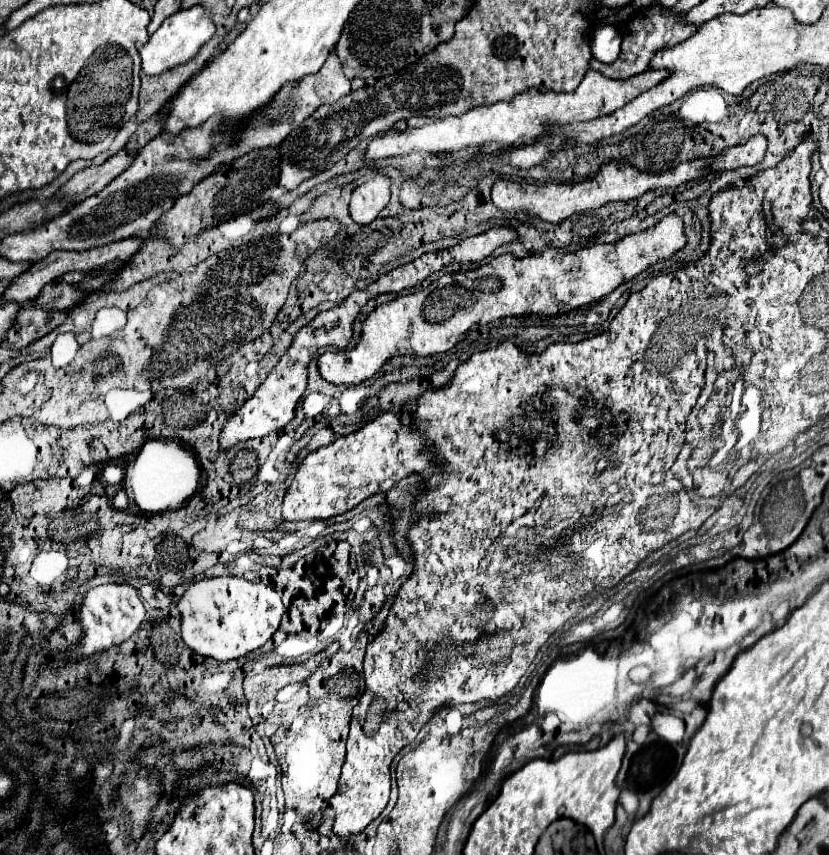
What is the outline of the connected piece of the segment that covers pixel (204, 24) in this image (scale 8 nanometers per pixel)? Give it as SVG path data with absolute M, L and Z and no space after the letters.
M193 5L189 9L179 9L177 13L173 13L161 23L161 27L149 37L149 41L139 51L141 61L143 61L143 71L147 75L159 75L171 67L183 65L185 61L193 59L197 51L201 49L201 45L205 45L213 35L215 35L215 25L209 13L205 11L205 7Z

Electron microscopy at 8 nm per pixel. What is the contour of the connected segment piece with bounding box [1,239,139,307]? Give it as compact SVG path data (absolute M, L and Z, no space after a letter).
M121 239L121 241L115 241L115 243L109 243L109 245L103 245L103 247L97 247L97 249L89 249L89 251L53 251L49 253L45 259L37 261L29 271L25 271L23 275L15 277L9 287L5 289L1 301L7 303L7 301L15 301L17 305L25 307L29 305L37 293L41 291L43 285L51 283L51 281L57 281L61 279L65 273L71 273L71 271L83 271L83 273L89 273L93 269L99 269L103 267L105 263L111 263L111 261L129 261L129 257L139 249L139 241L137 239Z

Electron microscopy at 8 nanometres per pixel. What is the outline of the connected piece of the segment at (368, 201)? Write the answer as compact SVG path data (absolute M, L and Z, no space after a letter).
M377 173L353 191L349 211L355 223L369 225L379 215L379 211L389 203L389 185L389 177Z

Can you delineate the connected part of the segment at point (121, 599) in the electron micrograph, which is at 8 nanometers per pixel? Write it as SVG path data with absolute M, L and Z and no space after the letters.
M115 583L115 585L99 585L89 589L83 595L83 603L77 615L77 621L81 625L81 637L75 645L69 645L65 649L65 663L79 663L83 659L89 659L101 651L107 651L113 645L119 645L127 641L145 619L145 609L139 599L139 591L129 583Z

